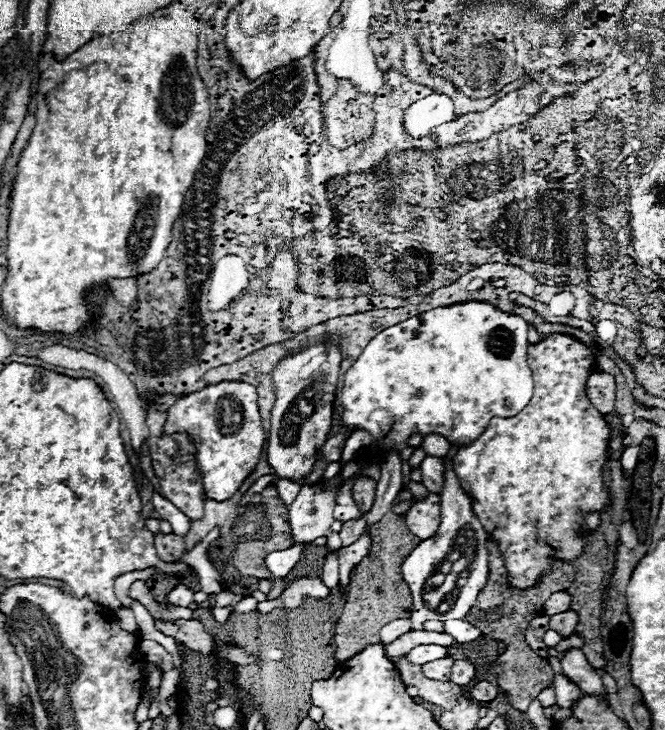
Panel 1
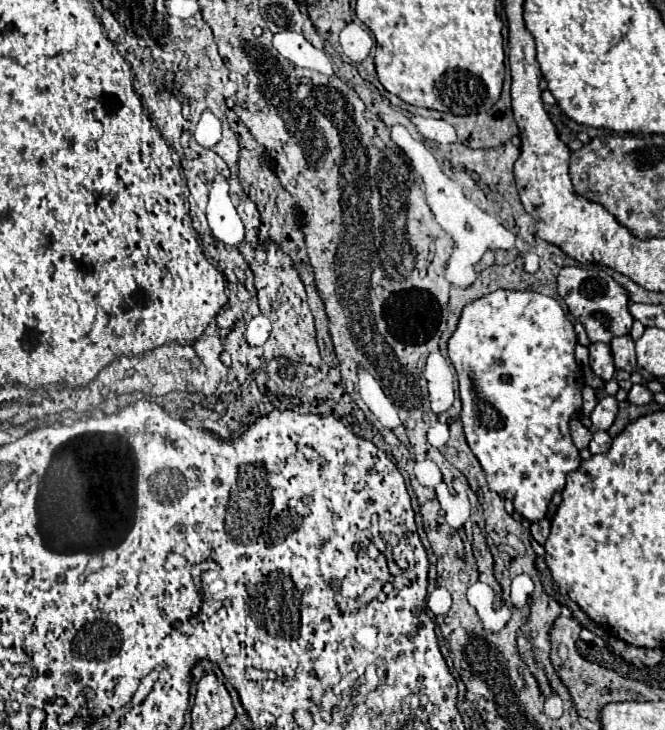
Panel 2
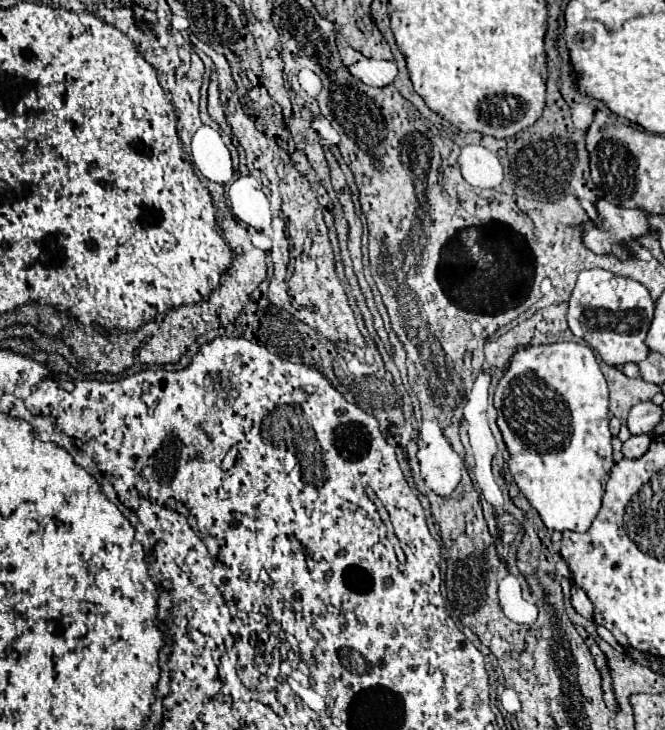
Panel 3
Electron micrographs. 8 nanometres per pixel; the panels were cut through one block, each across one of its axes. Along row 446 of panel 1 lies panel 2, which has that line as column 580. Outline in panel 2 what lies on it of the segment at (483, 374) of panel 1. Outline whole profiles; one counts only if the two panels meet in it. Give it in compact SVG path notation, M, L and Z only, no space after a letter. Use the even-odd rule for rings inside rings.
M496 290L496 292L490 292L482 298L476 298L472 300L470 304L464 306L462 310L462 316L458 320L458 326L456 330L452 332L450 340L448 340L448 358L456 370L456 376L458 376L458 390L460 390L460 400L462 400L462 412L460 412L460 420L464 424L464 434L466 434L466 442L470 446L470 450L474 452L474 456L478 458L484 474L486 474L486 480L488 480L488 486L490 490L494 490L496 494L500 494L502 498L508 498L512 500L514 504L514 510L518 514L522 514L524 518L528 518L530 522L540 522L544 516L546 516L546 508L552 500L552 494L556 490L562 490L564 488L564 482L566 482L566 474L572 472L572 470L578 470L580 466L580 454L578 454L578 448L574 446L572 438L570 438L570 420L572 420L572 414L582 406L582 386L584 386L584 378L582 378L582 372L574 360L574 346L576 346L576 334L574 334L574 326L572 322L566 318L562 306L550 298L550 296L544 296L544 294L538 294L538 292L530 292L530 290Z

